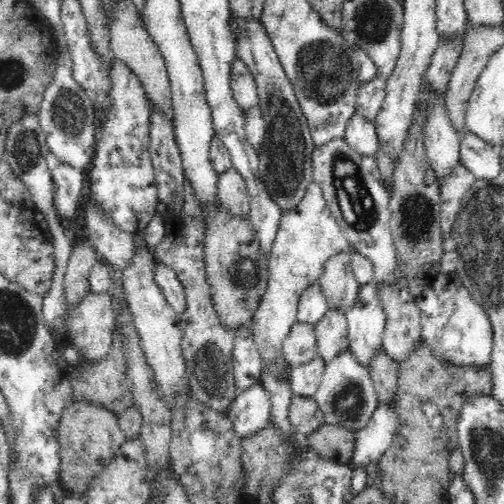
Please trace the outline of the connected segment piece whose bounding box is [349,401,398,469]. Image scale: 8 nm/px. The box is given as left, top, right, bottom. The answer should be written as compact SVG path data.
M380 403L369 423L356 432L355 447L350 466L355 469L366 467L372 460L377 461L393 443L398 428L398 413L395 403Z

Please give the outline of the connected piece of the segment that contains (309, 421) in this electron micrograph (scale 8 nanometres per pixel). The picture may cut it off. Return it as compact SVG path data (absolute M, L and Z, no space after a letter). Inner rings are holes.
M294 395L289 408L291 425L301 436L309 435L325 423L322 410L313 397Z

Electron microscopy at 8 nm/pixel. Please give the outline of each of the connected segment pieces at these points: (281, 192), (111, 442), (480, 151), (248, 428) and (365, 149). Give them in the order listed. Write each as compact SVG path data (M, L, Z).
M231 16L231 24L237 46L236 58L240 58L254 76L259 105L267 125L263 145L257 150L259 162L263 166L261 179L270 192L270 201L285 211L301 204L308 186L314 182L312 156L316 146L294 88L264 25L260 20L241 20L237 16Z
M73 394L70 395L74 397L74 402L68 403L66 405L66 408L63 410L63 413L61 414L57 426L57 441L59 442L59 455L61 458L61 467L60 467L59 476L62 487L68 493L70 492L78 493L85 496L84 492L86 491L87 486L91 483L93 476L100 475L101 470L105 468L106 464L108 464L113 459L113 456L121 449L122 443L127 439L127 436L125 435L125 432L119 427L119 417L115 415L112 411L106 409L104 405L100 405L98 403L92 403L92 401L88 401L87 403L84 403L84 401L80 402L75 400L75 396L73 396Z
M472 132L461 135L459 158L477 179L492 180L500 174L499 150Z
M258 382L238 394L229 406L228 418L232 421L238 439L253 435L270 421L272 403L270 393Z
M355 113L345 132L345 141L358 153L376 156L379 150L378 137L373 122Z

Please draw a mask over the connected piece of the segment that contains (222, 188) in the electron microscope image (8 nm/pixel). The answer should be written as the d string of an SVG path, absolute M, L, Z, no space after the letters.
M233 166L219 173L218 195L222 205L226 205L226 210L230 215L249 216L248 188L242 175Z

